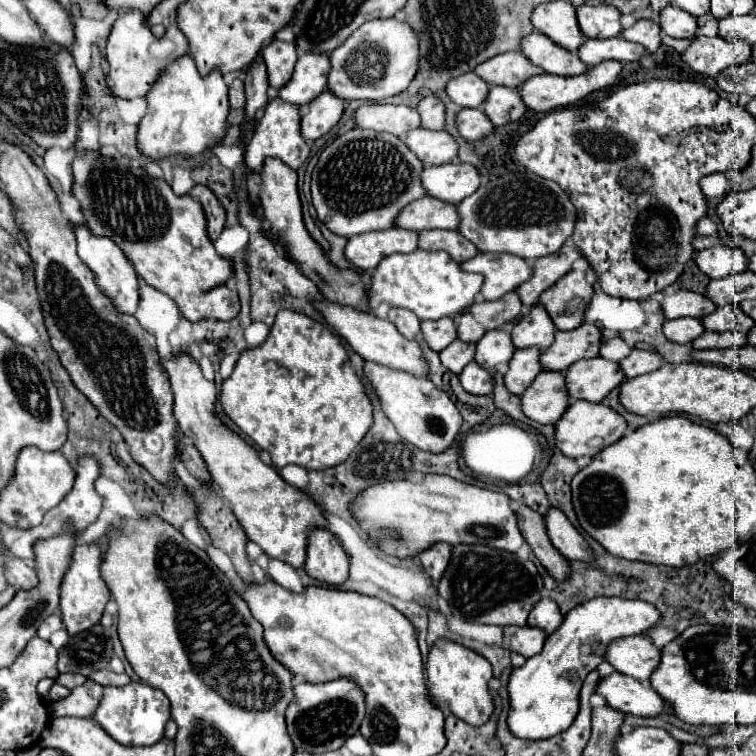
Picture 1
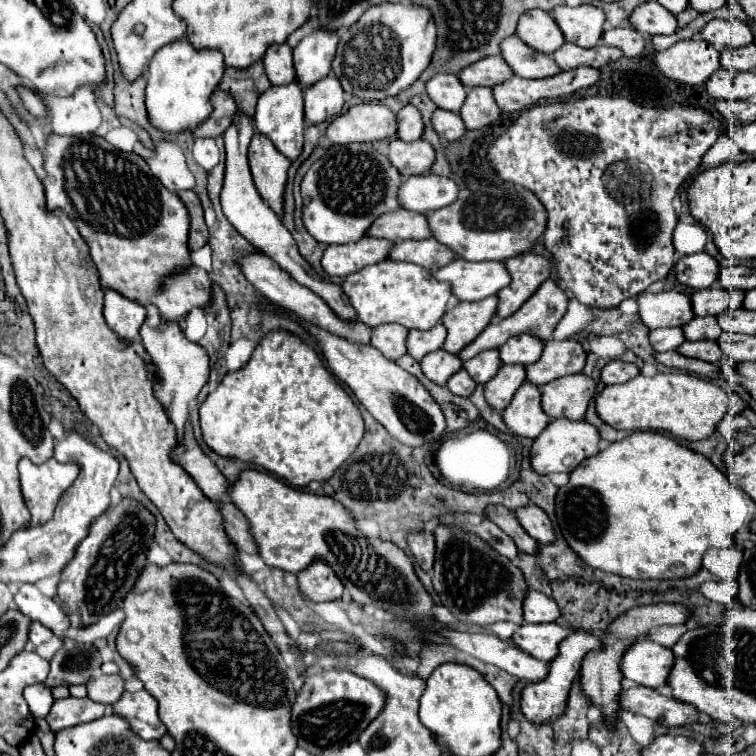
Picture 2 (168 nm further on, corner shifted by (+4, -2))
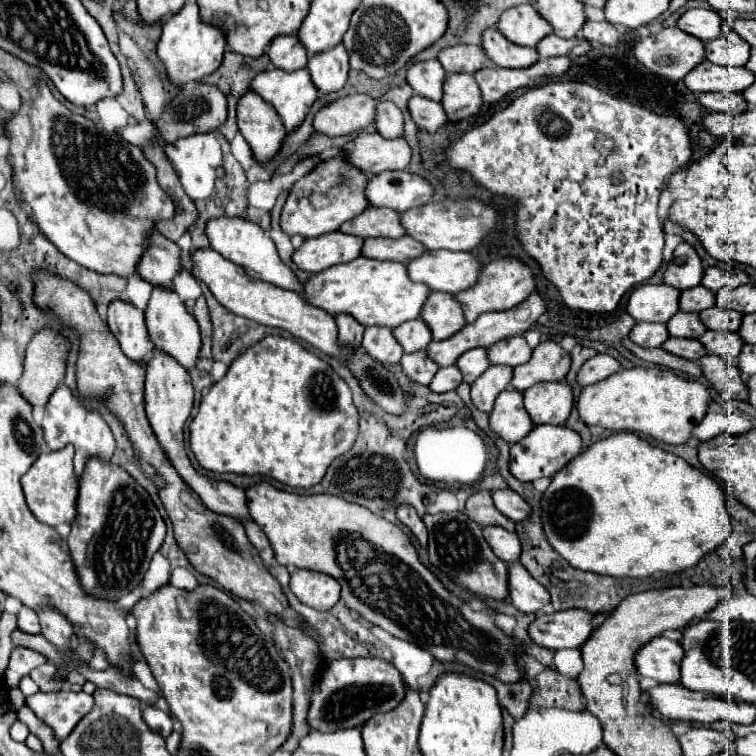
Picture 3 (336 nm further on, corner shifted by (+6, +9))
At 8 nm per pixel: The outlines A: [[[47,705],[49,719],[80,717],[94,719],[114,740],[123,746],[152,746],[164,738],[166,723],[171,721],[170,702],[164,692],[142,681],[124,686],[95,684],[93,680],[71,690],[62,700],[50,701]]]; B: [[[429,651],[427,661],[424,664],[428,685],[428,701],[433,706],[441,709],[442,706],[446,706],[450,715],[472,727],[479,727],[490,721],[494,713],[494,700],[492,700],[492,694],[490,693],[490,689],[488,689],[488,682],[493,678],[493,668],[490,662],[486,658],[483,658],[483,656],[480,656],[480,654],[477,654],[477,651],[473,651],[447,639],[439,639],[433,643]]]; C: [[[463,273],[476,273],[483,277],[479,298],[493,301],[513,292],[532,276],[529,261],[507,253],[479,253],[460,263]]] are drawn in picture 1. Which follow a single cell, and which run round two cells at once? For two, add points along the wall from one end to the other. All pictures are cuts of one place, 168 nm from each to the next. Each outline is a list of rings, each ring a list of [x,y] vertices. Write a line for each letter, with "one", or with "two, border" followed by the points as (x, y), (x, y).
A: two, border (103, 687), (102, 699), (95, 708), (92, 715), (93, 718)
B: one
C: one

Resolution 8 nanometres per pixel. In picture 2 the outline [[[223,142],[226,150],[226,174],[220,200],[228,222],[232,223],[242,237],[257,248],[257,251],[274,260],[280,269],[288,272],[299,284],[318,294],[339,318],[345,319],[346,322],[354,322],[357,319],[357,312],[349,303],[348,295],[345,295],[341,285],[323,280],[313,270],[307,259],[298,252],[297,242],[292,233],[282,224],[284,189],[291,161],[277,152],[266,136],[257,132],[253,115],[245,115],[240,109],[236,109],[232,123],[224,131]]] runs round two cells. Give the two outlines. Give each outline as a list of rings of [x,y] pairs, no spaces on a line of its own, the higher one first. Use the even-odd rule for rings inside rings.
[[[236,109],[232,123],[224,131],[226,174],[220,194],[224,216],[226,216],[228,222],[234,225],[234,228],[242,237],[248,240],[249,244],[257,248],[257,251],[263,252],[268,258],[274,260],[275,264],[279,264],[280,269],[288,272],[299,284],[318,294],[324,300],[324,303],[332,308],[334,314],[337,314],[341,319],[345,319],[346,322],[354,322],[357,319],[357,312],[352,304],[349,303],[348,295],[345,295],[341,285],[323,280],[313,270],[307,259],[304,259],[302,254],[298,252],[297,242],[294,240],[292,233],[285,228],[279,216],[258,194],[254,179],[250,173],[248,160],[248,147],[250,147],[250,141],[252,141],[255,131],[253,115],[245,115],[240,109]]]
[[[257,130],[248,147],[250,173],[260,197],[282,219],[284,189],[291,161],[276,151],[275,146]]]

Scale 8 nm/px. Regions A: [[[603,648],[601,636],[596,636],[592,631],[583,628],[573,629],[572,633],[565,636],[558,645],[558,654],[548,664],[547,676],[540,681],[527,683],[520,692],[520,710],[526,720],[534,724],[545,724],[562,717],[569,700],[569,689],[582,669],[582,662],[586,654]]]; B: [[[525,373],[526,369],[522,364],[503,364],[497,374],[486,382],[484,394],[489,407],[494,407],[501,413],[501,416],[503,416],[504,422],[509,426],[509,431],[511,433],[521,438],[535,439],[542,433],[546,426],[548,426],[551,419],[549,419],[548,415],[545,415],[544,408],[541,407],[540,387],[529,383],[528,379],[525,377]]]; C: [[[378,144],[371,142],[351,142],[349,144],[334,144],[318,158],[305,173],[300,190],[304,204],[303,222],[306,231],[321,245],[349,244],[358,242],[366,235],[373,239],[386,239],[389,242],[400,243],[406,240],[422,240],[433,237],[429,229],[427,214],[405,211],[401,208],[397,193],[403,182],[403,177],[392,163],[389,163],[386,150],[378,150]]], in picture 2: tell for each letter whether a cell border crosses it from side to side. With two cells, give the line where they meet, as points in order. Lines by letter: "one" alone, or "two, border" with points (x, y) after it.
A: one
B: two, border (526, 378), (517, 388), (502, 413)
C: two, border (400, 208), (386, 211), (380, 215), (369, 226), (367, 234)

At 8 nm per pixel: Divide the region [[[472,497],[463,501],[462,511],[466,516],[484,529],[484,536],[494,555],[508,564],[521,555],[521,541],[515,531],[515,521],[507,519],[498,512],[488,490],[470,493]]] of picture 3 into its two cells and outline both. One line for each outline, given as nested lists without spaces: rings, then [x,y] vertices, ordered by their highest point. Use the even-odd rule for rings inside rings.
[[[478,490],[470,493],[470,495],[472,497],[466,501],[466,508],[464,501],[462,507],[462,511],[469,519],[481,525],[483,529],[488,528],[488,526],[500,526],[507,531],[515,532],[515,521],[507,519],[502,513],[498,512],[488,490]]]
[[[488,526],[484,529],[484,536],[494,555],[508,564],[516,561],[521,555],[521,541],[518,533],[507,531],[504,527]]]

